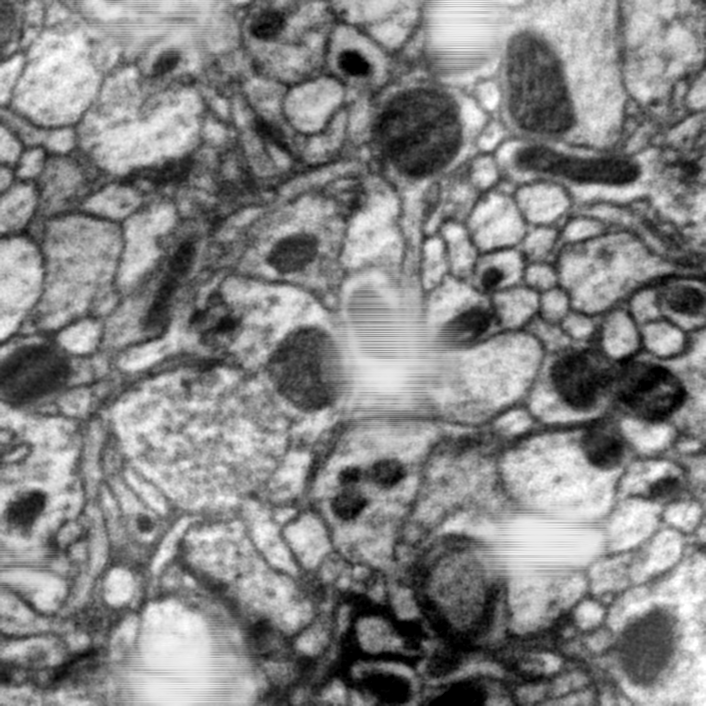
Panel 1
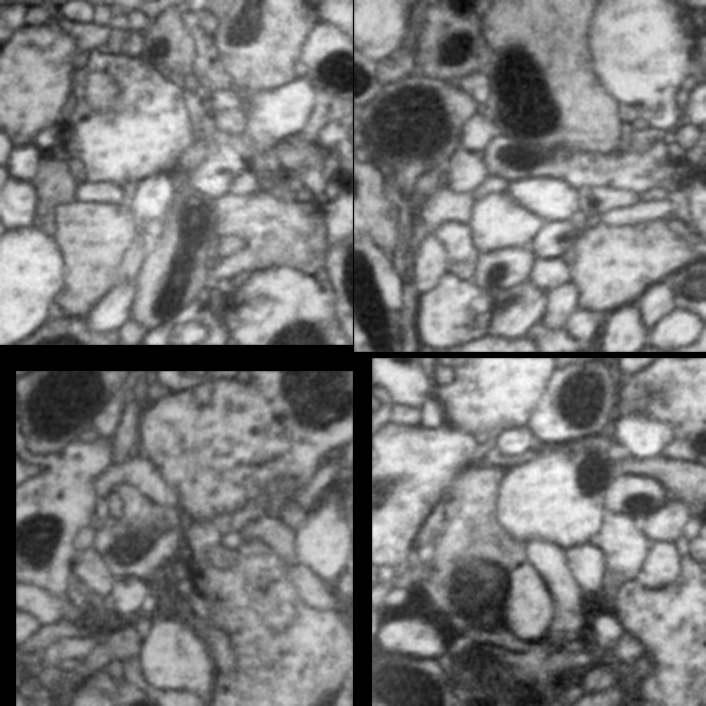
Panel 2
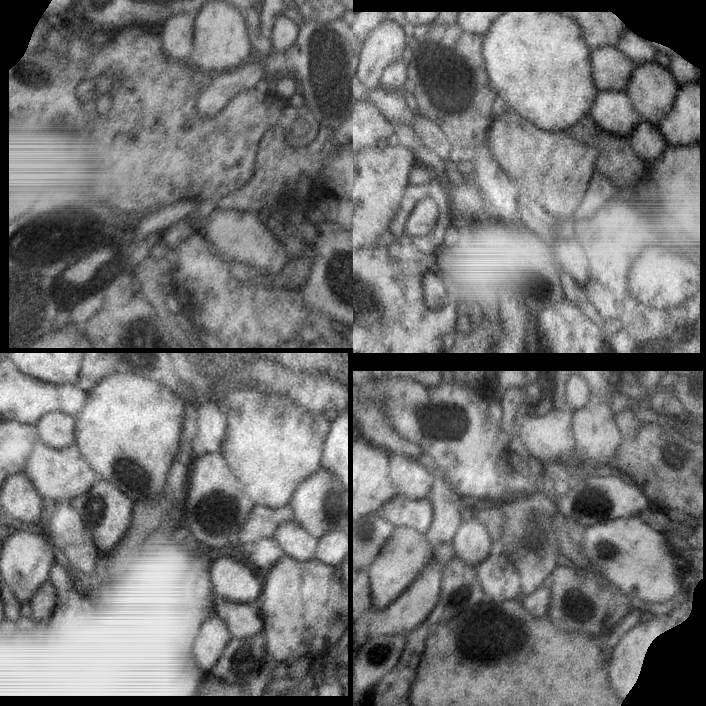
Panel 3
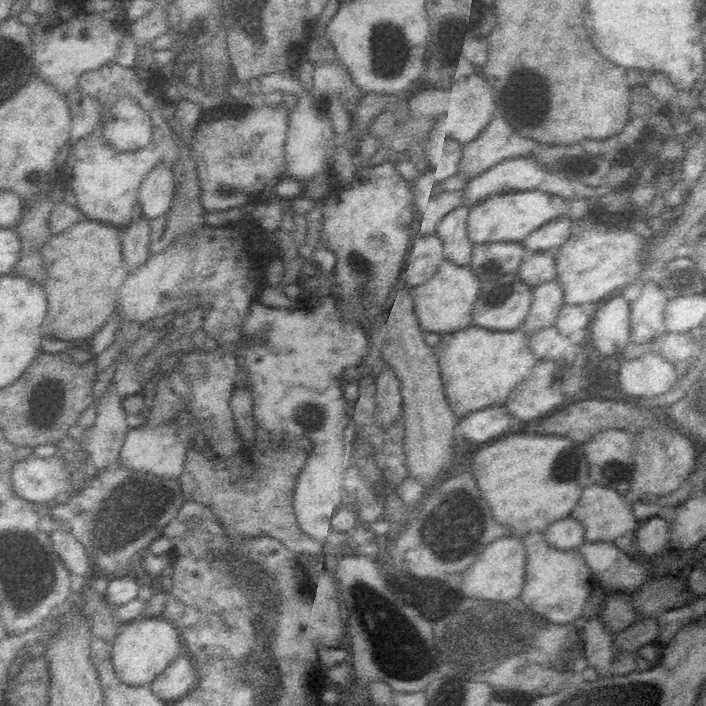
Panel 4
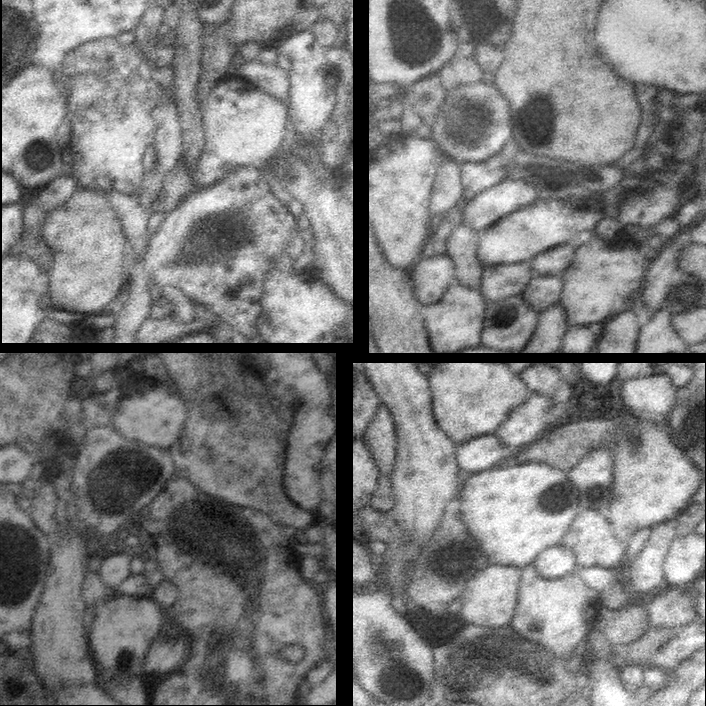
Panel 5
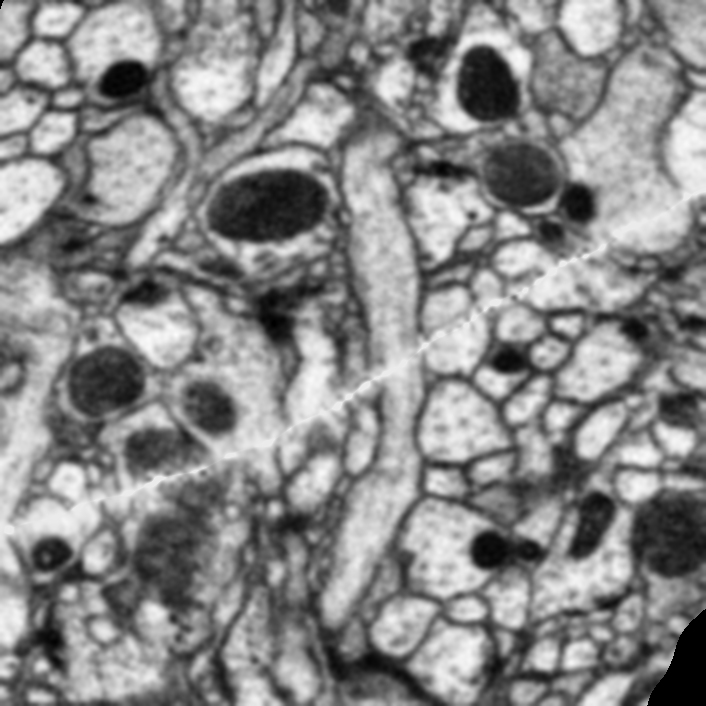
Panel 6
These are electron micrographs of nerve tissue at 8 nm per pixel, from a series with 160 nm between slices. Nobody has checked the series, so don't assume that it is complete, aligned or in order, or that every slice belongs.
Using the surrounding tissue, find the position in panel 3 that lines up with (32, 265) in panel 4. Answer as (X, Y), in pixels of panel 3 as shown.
(580, 128)

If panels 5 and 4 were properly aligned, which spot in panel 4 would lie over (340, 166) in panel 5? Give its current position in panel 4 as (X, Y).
(334, 193)

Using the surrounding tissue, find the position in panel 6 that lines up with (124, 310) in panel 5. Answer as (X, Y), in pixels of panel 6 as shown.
(134, 237)

